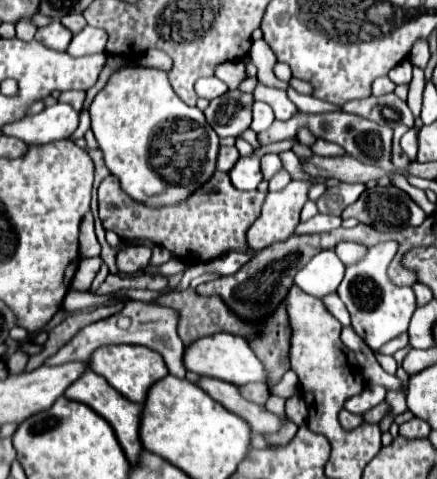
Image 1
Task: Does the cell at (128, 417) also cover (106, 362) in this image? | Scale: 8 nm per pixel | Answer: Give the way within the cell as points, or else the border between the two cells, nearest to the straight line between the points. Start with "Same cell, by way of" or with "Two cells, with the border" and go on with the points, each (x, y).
Two cells, with the border (88, 368), (91, 368), (91, 371), (94, 371), (97, 375), (104, 377), (107, 383), (124, 398), (142, 404)

